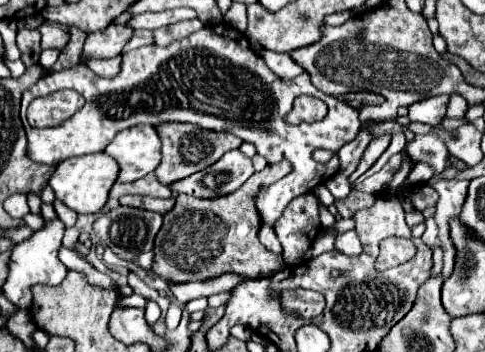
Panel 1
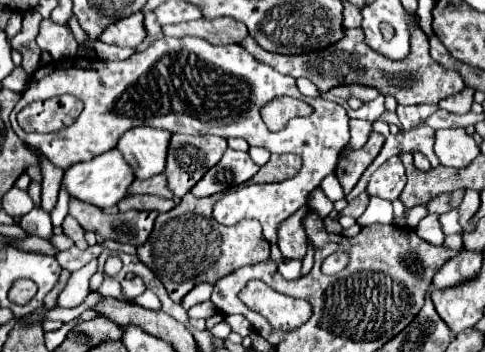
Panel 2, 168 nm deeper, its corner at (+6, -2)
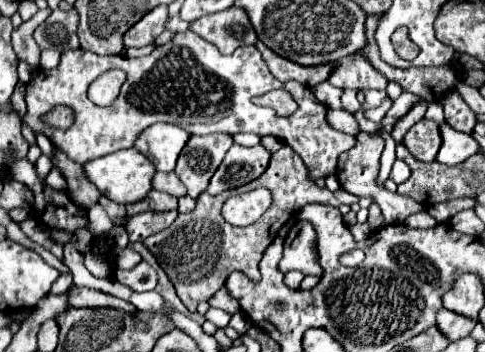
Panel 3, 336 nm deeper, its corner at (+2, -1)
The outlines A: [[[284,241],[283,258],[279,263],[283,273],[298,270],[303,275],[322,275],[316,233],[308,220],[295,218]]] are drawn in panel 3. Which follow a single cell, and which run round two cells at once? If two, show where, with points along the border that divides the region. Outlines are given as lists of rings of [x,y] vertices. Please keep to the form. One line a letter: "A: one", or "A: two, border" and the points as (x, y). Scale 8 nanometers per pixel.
A: one

